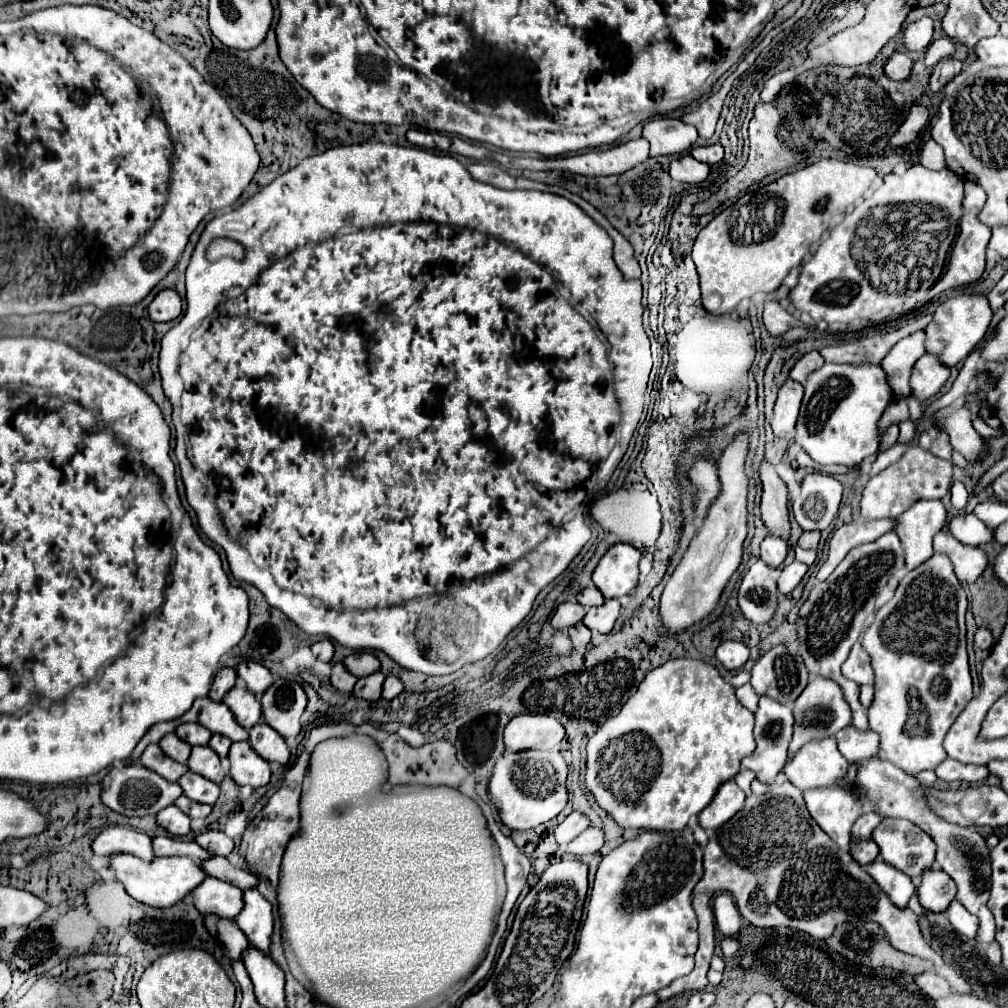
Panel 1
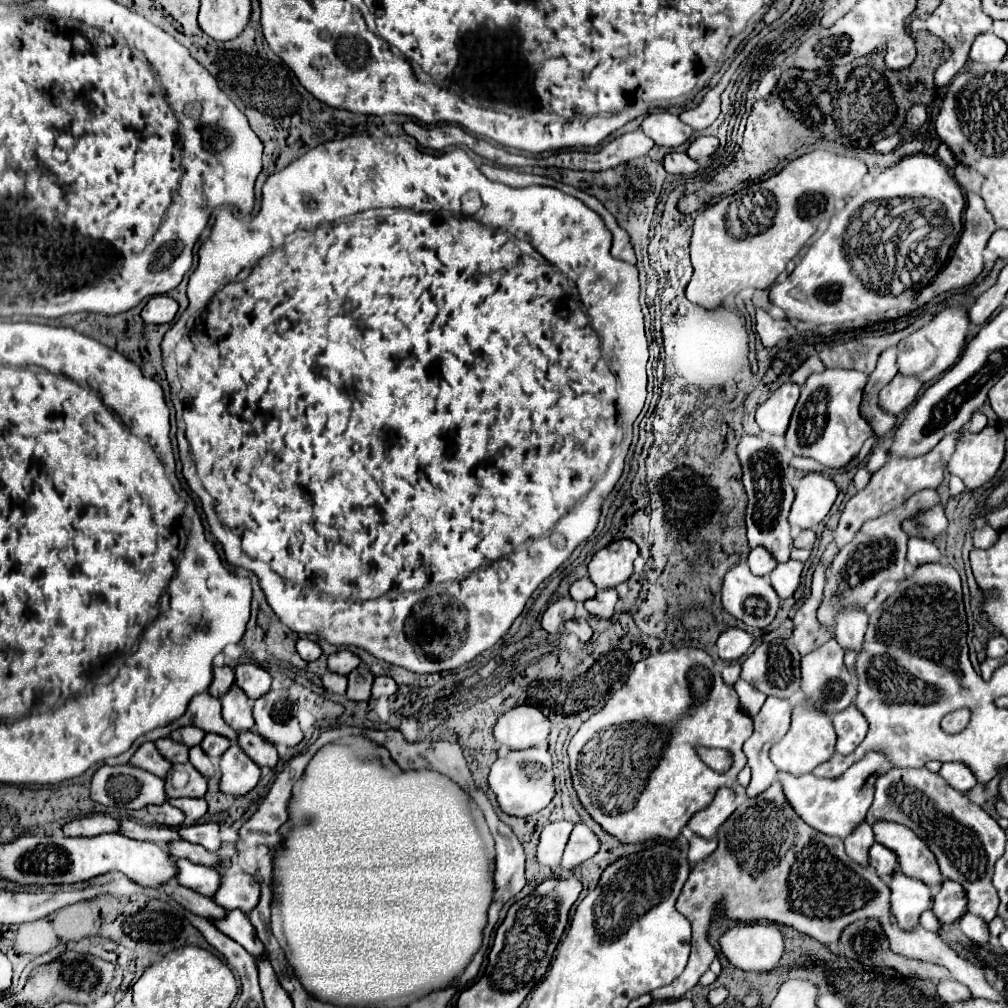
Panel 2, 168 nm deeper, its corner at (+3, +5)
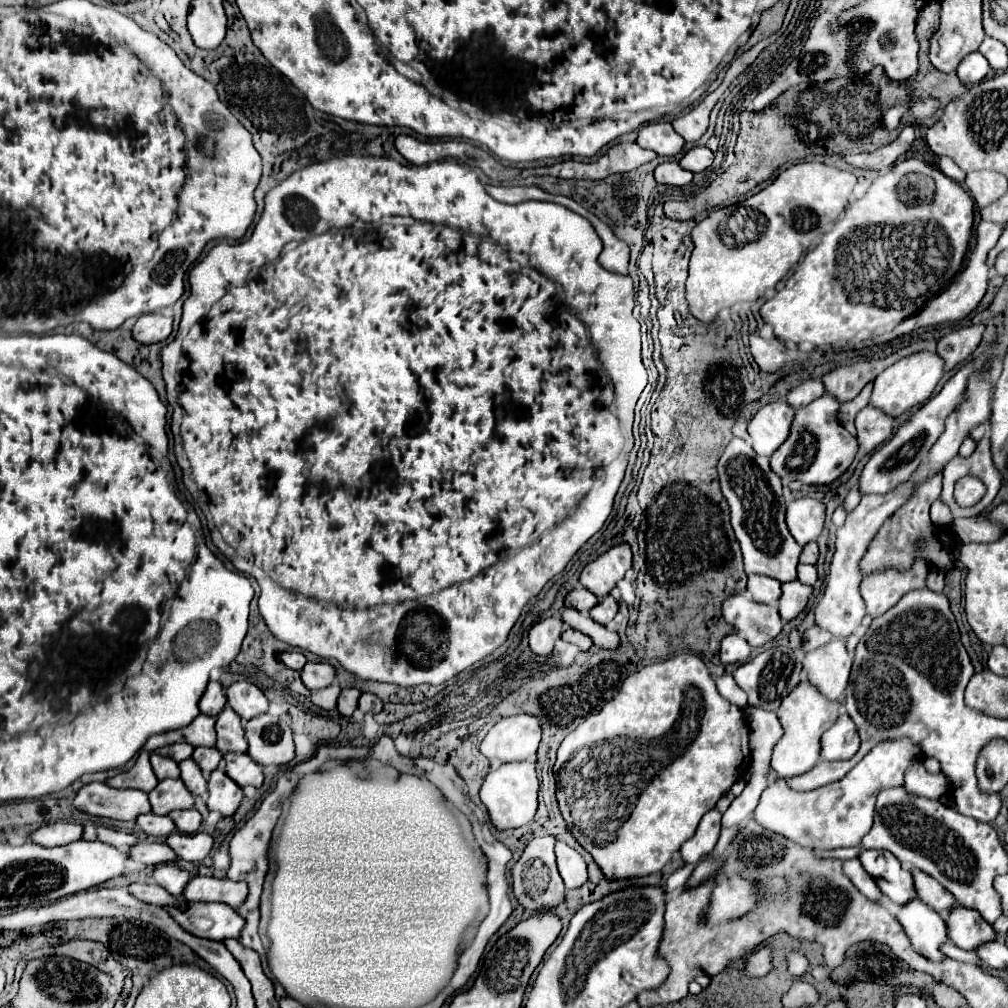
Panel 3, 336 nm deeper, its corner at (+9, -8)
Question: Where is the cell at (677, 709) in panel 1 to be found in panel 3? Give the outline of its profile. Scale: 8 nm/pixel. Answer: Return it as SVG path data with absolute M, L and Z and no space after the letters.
M680 653L666 661L648 665L622 683L620 691L614 695L612 701L608 701L602 711L587 715L584 723L574 729L560 745L558 759L554 765L554 777L556 777L556 797L560 803L560 811L568 823L568 829L576 837L576 841L594 857L594 861L600 865L604 875L608 879L626 879L626 877L644 877L650 873L658 873L680 849L684 841L688 841L700 823L700 819L716 805L716 801L740 779L740 775L748 769L750 763L750 751L748 751L748 723L744 717L744 711L740 711L736 705L730 705L724 697L716 693L716 685L704 665L704 661L694 653Z

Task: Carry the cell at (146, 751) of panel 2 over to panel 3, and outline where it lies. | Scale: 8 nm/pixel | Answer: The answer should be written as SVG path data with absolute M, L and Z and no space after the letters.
M140 751L134 767L130 771L124 771L112 779L106 781L110 787L116 787L116 789L128 789L128 787L134 787L134 789L140 789L140 791L152 791L156 785L158 785L158 779L154 777L154 771L152 771L152 765L150 765L150 753L146 751Z

